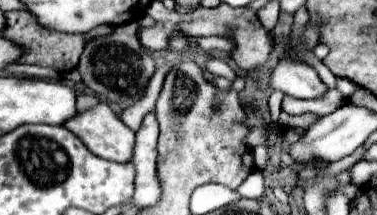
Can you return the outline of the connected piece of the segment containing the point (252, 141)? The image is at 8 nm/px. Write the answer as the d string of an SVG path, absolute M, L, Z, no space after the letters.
M251 127L245 141L250 148L263 144L266 140L265 131L256 127Z

